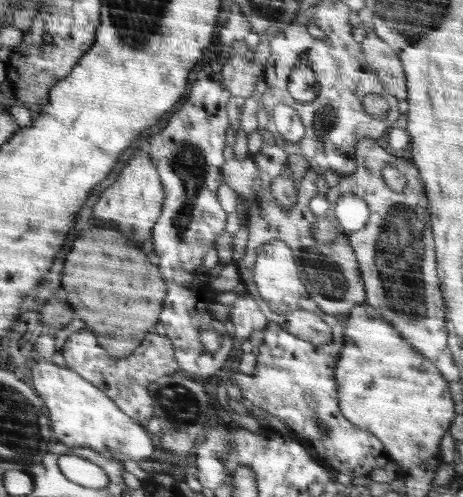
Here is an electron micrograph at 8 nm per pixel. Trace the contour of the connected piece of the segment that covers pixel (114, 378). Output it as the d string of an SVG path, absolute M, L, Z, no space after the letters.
M87 326L87 332L79 332L71 336L65 344L62 354L65 364L75 372L80 373L85 380L92 381L97 388L102 389L109 397L112 397L116 404L135 420L152 419L155 416L154 405L148 387L161 376L177 372L178 365L173 358L173 346L157 332L150 332L145 335L145 344L137 348L129 356L116 358L108 355L107 349L99 343L97 334Z

